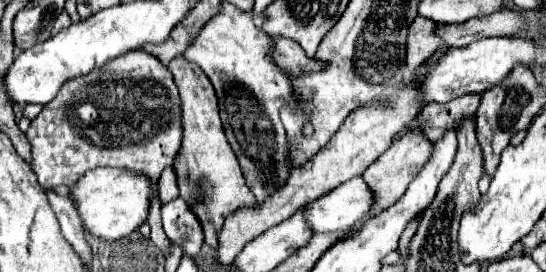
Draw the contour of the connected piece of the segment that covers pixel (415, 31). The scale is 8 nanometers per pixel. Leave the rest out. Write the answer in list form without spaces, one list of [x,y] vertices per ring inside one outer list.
[[[416,16],[412,24],[408,26],[408,38],[406,38],[406,72],[414,72],[416,66],[420,66],[434,50],[438,48],[440,42],[436,42],[432,28],[436,22],[428,22],[426,18]]]

